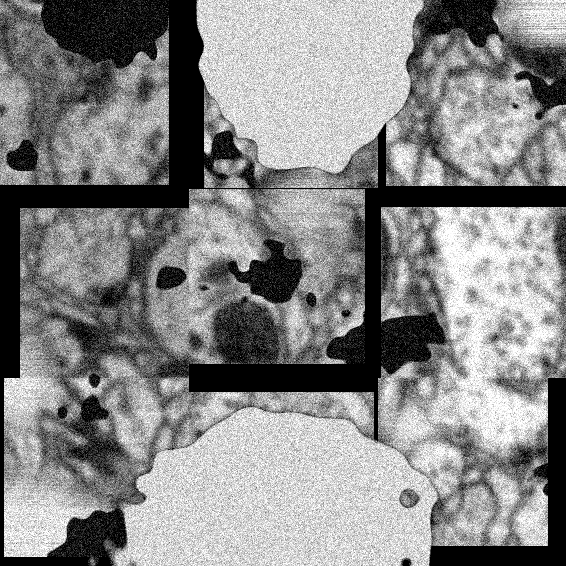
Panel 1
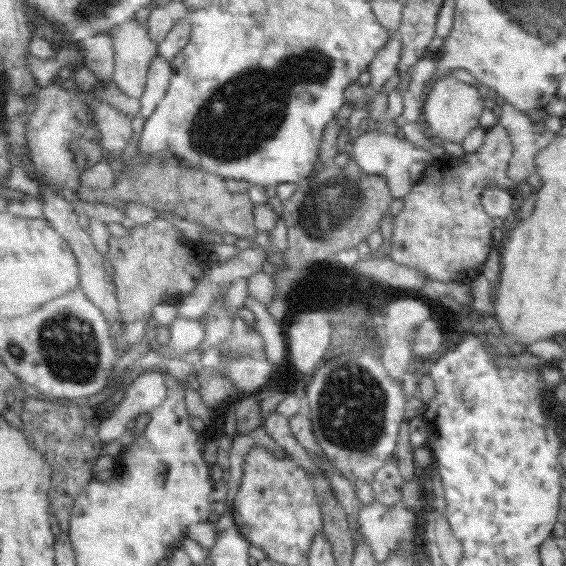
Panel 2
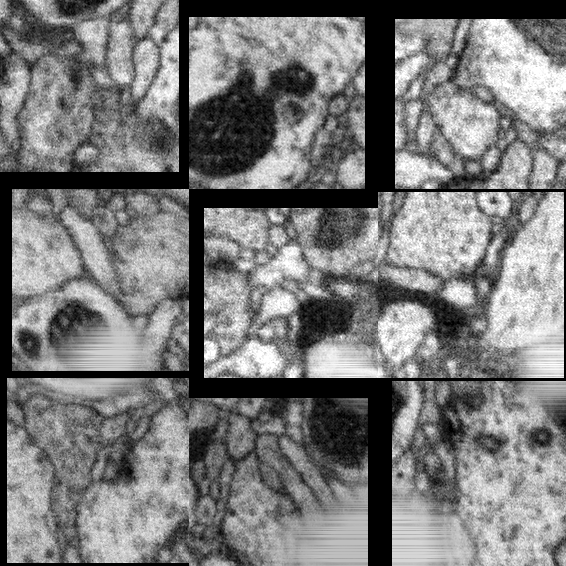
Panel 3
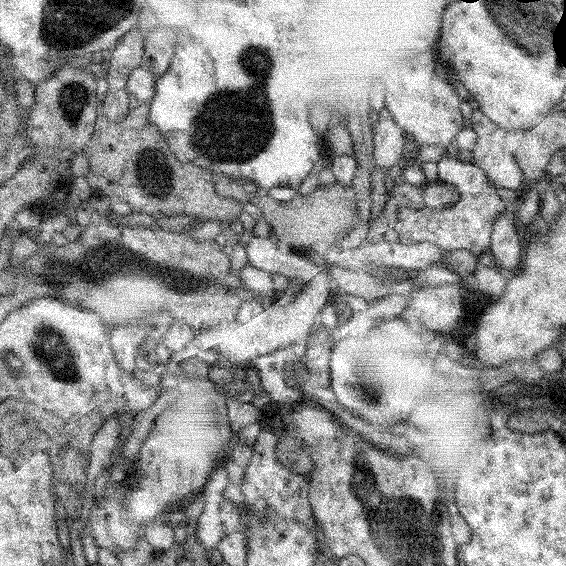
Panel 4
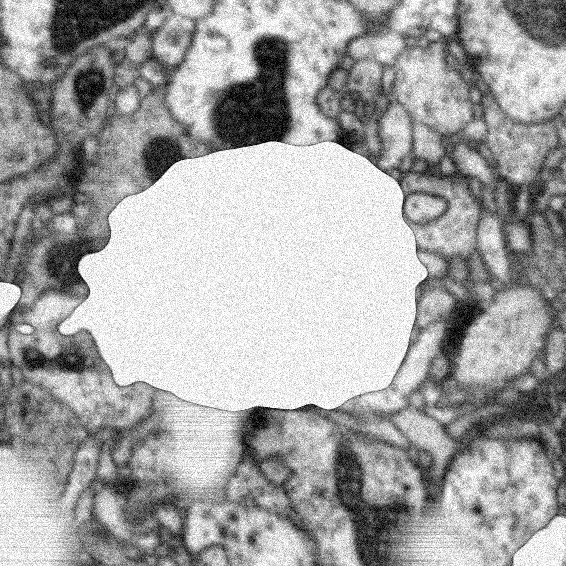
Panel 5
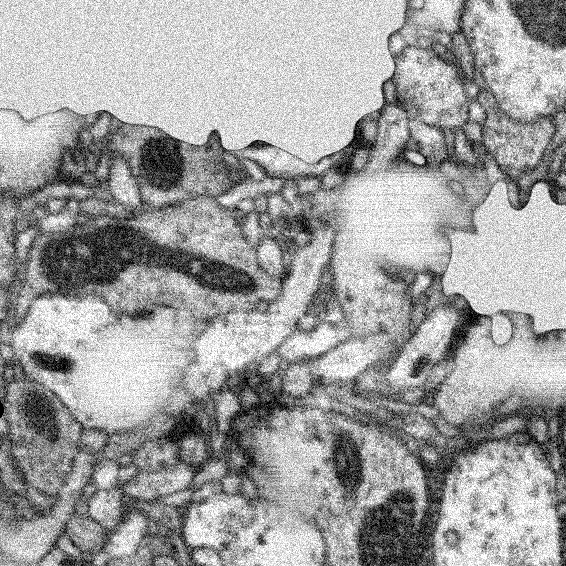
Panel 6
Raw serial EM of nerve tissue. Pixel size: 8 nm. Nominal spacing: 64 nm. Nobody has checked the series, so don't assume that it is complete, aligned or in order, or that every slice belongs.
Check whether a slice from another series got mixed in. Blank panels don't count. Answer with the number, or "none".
none

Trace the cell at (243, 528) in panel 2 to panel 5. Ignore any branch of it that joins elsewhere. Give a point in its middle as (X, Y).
(248, 481)

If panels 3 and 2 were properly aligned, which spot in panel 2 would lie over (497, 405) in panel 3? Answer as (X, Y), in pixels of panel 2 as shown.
(483, 402)

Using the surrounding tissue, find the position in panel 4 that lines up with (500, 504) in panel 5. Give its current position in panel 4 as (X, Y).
(514, 494)

